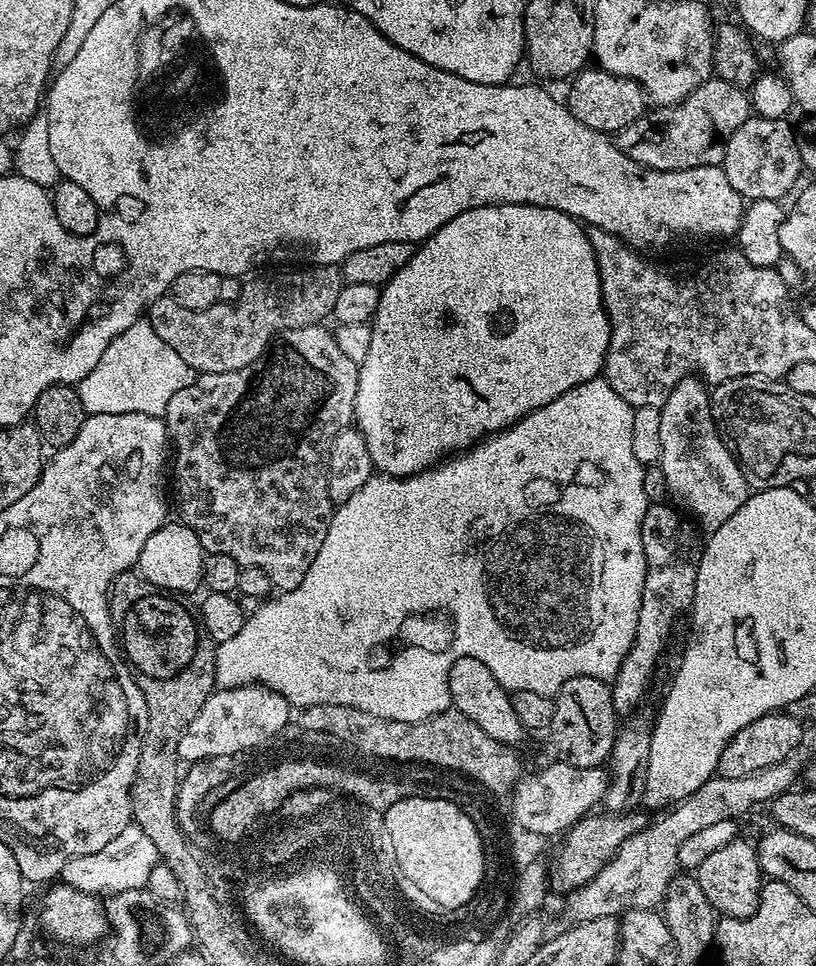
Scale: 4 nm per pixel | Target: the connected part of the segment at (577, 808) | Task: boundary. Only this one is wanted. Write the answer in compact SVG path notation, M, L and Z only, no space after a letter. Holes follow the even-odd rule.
M565 760L557 761L537 770L533 778L528 778L520 786L520 812L517 817L532 830L561 835L603 801L610 776L603 767L576 767ZM544 812L546 822L540 822Z

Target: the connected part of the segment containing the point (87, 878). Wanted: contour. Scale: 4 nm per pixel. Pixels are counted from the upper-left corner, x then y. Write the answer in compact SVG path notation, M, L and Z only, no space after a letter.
M130 826L114 838L114 842L102 846L98 854L86 854L69 862L63 870L62 880L69 888L79 892L93 894L125 892L131 888L144 888L150 878L150 870L154 870L160 860L160 851L146 834L135 826Z

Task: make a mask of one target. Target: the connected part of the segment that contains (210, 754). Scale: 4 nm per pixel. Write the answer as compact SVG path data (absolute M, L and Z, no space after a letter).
M245 682L239 688L220 688L198 710L198 718L186 726L178 742L181 761L193 762L214 758L218 755L247 753L247 748L256 748L276 736L290 724L288 697L273 688L265 688L259 682Z

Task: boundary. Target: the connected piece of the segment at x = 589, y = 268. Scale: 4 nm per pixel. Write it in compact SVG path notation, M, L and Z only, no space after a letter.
M487 204L450 218L450 222L423 241L413 251L410 262L381 287L378 310L370 323L370 350L366 350L366 358L359 361L354 424L366 438L373 465L385 476L412 476L423 472L441 463L446 454L467 449L521 420L535 408L554 402L554 398L566 394L574 386L597 379L603 373L612 337L612 322L600 285L600 266L585 225L562 210L543 208L538 204Z

